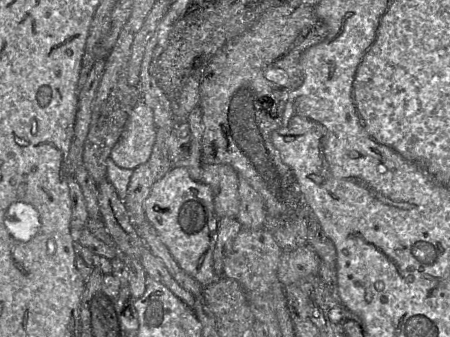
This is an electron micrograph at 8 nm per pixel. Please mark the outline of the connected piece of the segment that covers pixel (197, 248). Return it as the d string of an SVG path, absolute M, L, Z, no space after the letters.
M173 166L153 185L144 209L147 220L178 264L203 287L213 283L218 278L213 252L220 218L215 211L212 188L194 180L186 168Z

